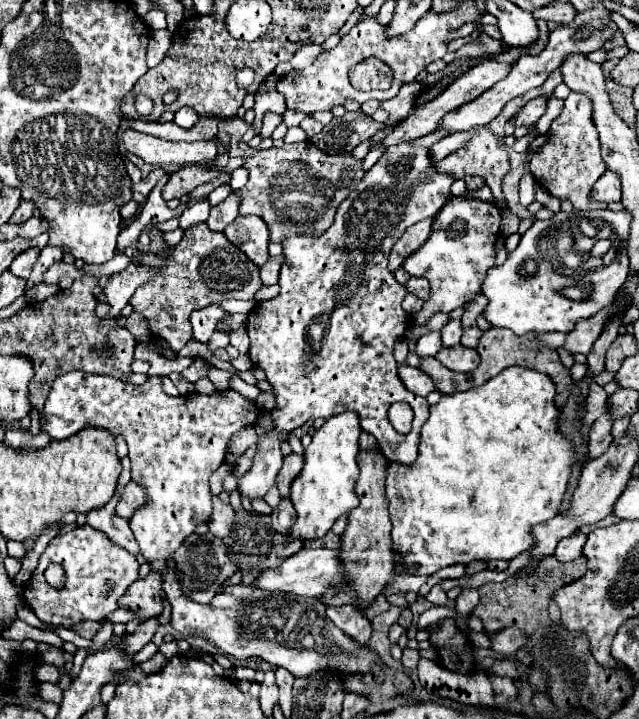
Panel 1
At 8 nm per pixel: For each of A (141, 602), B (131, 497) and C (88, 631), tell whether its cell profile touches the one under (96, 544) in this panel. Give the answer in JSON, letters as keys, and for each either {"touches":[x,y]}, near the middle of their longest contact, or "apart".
{"A":{"touches":[126,591]},"B":"apart","C":{"touches":[86,621]}}

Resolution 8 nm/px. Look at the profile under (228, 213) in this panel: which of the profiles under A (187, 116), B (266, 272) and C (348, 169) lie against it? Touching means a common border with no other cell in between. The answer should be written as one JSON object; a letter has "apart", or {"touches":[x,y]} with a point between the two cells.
{"A":"apart","B":"apart","C":{"touches":[241,201]}}

